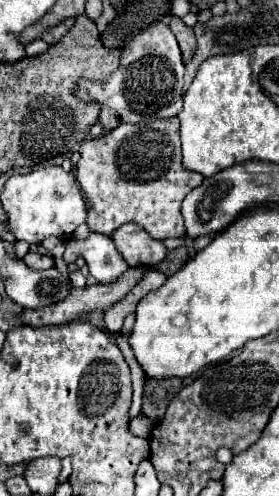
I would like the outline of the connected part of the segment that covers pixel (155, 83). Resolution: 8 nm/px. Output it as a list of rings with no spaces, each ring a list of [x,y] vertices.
[[[153,22],[129,40],[123,48],[119,68],[105,82],[81,78],[73,94],[81,102],[97,102],[99,124],[105,132],[111,132],[125,122],[141,124],[177,116],[183,108],[183,74],[185,64],[171,28],[165,22]]]

